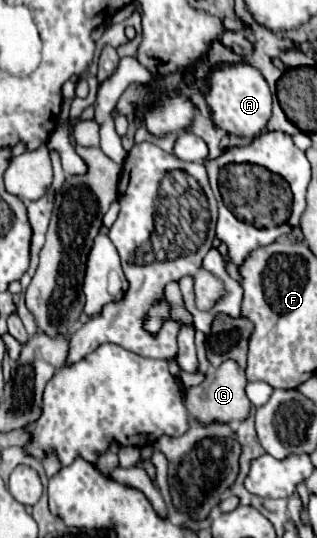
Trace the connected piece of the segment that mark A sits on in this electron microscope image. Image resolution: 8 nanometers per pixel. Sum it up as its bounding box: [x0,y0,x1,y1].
[206,63,272,137]

